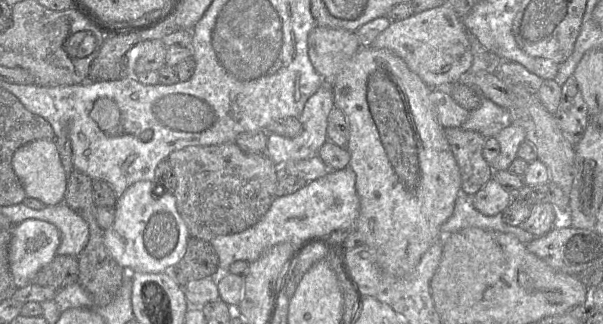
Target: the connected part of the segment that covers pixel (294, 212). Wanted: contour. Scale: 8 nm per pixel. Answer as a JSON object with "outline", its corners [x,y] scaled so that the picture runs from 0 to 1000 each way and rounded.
{"outline":[[[580,512],[564,525],[551,522],[536,546],[507,562],[486,599],[458,608],[441,660],[410,710],[358,728],[348,747],[362,784],[365,843],[378,843],[386,809],[420,809],[459,753],[484,750],[489,778],[512,747],[537,744],[551,716],[590,691],[595,654],[589,531]]]}

